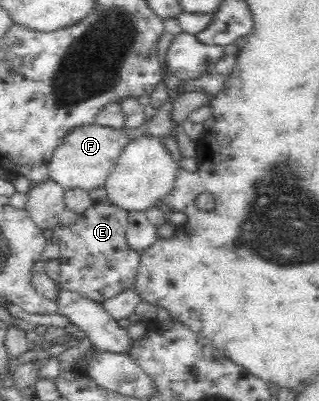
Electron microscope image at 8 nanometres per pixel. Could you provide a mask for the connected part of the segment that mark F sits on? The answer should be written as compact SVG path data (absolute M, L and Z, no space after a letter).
M176 88L169 95L168 103L156 110L155 114L140 127L112 129L108 126L98 125L94 121L88 125L74 126L72 129L69 129L61 139L60 145L56 146L51 155L48 171L49 177L54 179L60 186L64 186L65 190L78 188L88 192L105 186L106 178L110 175L116 163L118 163L120 153L124 151L126 145L136 141L136 139L140 139L140 137L146 137L146 135L150 137L163 135L173 137L173 129L176 125L169 119L169 111L173 99L179 93L179 88Z

